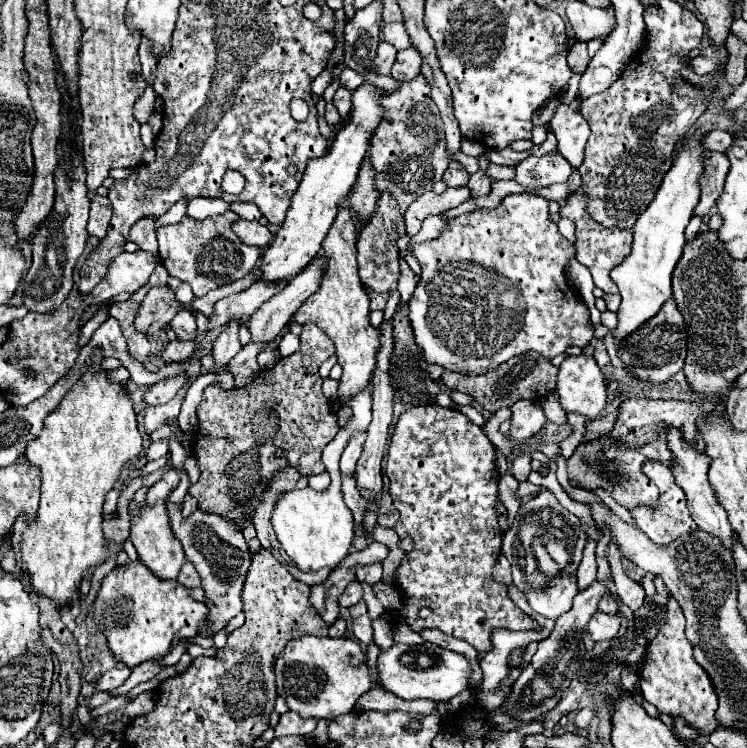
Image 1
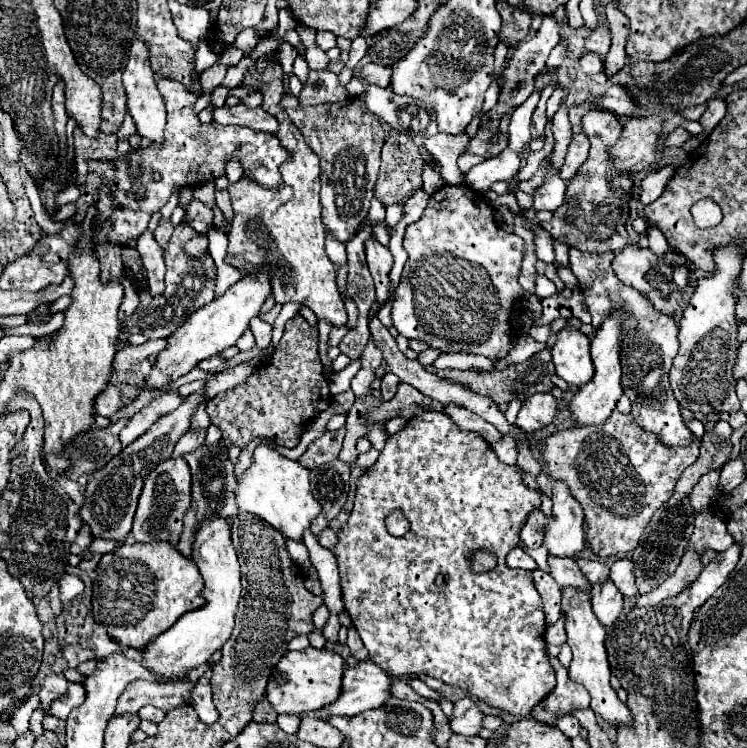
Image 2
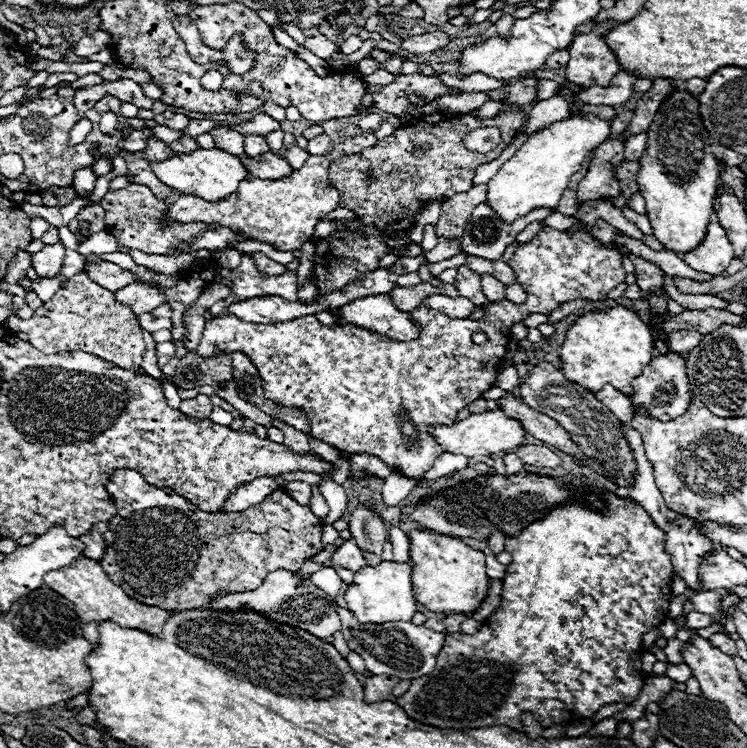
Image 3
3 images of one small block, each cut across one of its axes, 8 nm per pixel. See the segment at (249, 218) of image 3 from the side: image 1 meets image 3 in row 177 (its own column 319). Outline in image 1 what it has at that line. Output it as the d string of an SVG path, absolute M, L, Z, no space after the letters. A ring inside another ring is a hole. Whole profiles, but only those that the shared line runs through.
M340 208L336 216L336 224L330 228L324 240L324 248L318 253L319 256L328 256L320 290L314 296L310 296L292 316L292 321L301 325L314 322L336 344L338 364L344 370L340 378L338 396L344 402L348 402L352 396L356 396L358 392L370 386L376 370L376 356L380 350L380 328L374 328L370 324L370 296L364 284L360 282L356 254L358 254L356 228L354 228L352 216L346 208Z

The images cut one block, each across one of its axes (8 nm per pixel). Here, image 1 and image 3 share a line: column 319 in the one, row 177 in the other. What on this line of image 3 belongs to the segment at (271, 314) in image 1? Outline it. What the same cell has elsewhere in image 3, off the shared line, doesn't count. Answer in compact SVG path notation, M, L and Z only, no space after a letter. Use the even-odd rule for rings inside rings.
M264 154L264 158L244 156L242 162L248 170L252 170L252 174L256 174L256 178L262 180L282 180L294 172L294 168L280 154Z

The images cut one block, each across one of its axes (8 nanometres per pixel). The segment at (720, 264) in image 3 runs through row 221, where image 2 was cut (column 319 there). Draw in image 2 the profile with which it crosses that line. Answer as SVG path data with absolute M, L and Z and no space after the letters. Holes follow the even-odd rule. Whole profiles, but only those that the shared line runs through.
M360 660L344 672L340 700L314 712L314 716L326 720L332 714L352 716L366 710L376 710L392 698L392 682L394 678L386 670L378 668L376 662Z

